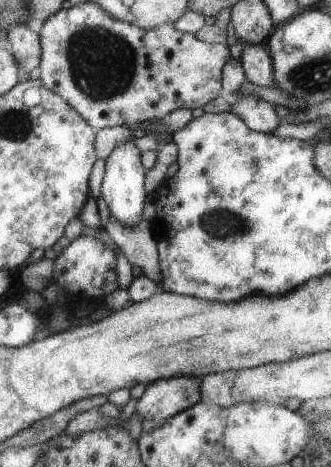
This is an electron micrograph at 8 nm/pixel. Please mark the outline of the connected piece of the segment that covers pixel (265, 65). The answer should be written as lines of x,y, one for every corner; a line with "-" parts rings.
244,44
243,55
239,59
247,82
263,88
279,88
274,75
274,64
267,46

